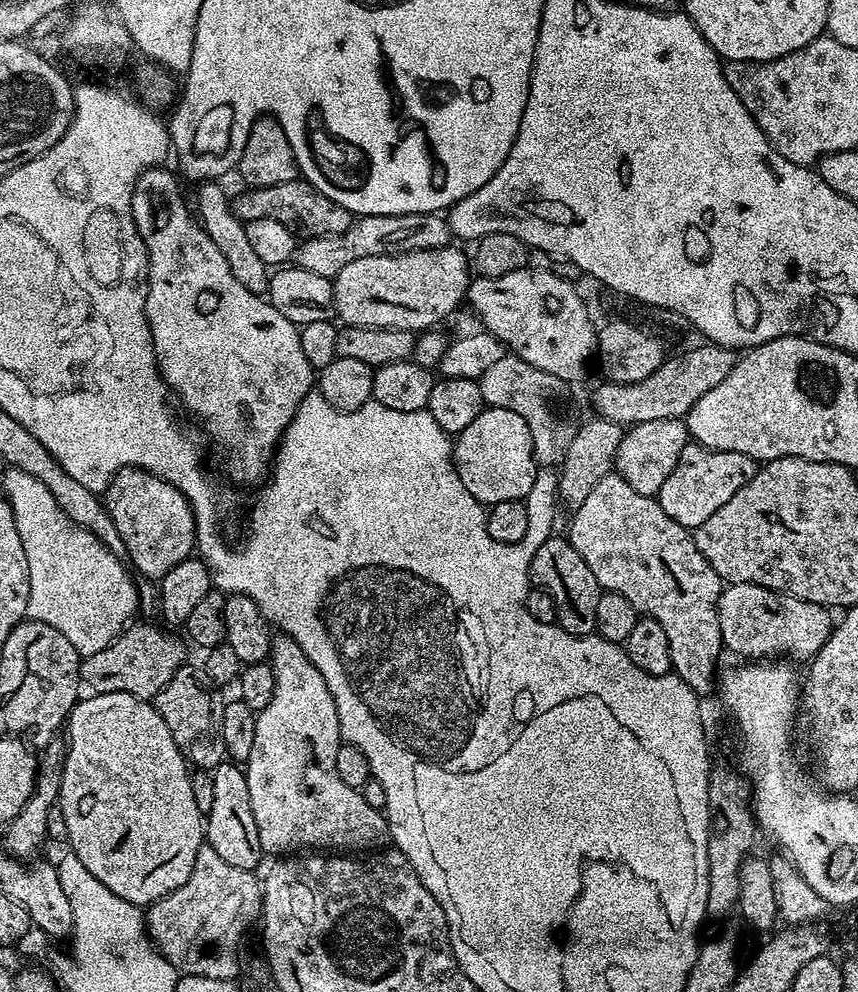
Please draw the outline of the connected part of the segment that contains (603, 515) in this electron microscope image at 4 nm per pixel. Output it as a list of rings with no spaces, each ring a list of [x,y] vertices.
[[[619,474],[602,478],[602,482],[598,482],[594,486],[594,490],[590,490],[590,494],[586,494],[586,502],[582,502],[582,506],[575,509],[571,516],[572,525],[569,526],[568,532],[566,531],[566,538],[572,543],[574,550],[578,550],[578,554],[582,554],[582,558],[585,560],[586,566],[590,566],[594,578],[598,578],[601,589],[614,594],[622,594],[622,598],[626,598],[626,602],[630,602],[630,606],[634,606],[641,617],[658,622],[658,626],[662,626],[662,630],[666,630],[666,639],[670,641],[672,672],[678,678],[682,678],[682,682],[686,682],[686,686],[690,686],[690,690],[694,690],[697,696],[707,697],[706,694],[711,688],[713,691],[714,681],[718,676],[716,655],[724,648],[722,630],[718,626],[718,610],[716,609],[716,603],[722,591],[722,581],[720,575],[714,570],[714,566],[710,566],[710,562],[706,562],[706,558],[702,558],[702,550],[698,550],[695,535],[678,522],[674,522],[674,518],[670,518],[670,514],[666,514],[666,510],[662,510],[659,499],[638,494],[638,490],[633,490]]]

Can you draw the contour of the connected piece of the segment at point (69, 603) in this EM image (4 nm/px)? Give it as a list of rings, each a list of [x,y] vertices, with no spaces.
[[[12,470],[9,473],[6,499],[12,508],[14,522],[18,526],[18,538],[22,538],[22,550],[26,550],[26,562],[30,566],[28,616],[38,622],[46,622],[46,626],[54,626],[54,630],[59,630],[69,640],[70,646],[80,652],[81,657],[93,656],[98,654],[98,650],[106,650],[106,646],[110,646],[110,642],[114,642],[114,638],[137,615],[135,587],[116,588],[108,573],[110,556],[104,544],[90,538],[85,528],[75,527],[66,513],[56,507],[54,494],[50,494],[42,482],[32,480],[30,474],[25,472]]]

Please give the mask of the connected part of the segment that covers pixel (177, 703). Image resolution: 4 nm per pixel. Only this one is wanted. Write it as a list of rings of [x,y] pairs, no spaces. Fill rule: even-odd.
[[[185,666],[166,682],[154,701],[158,714],[162,714],[162,722],[170,726],[170,734],[174,734],[174,742],[178,742],[178,750],[196,770],[211,770],[226,760],[222,742],[222,710],[226,700],[216,692],[219,692],[217,685],[203,667]]]

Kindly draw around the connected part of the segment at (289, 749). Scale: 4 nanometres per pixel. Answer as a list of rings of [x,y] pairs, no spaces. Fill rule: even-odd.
[[[283,634],[272,641],[270,663],[274,674],[274,698],[270,698],[266,707],[256,713],[254,750],[250,750],[250,758],[246,761],[254,826],[258,826],[258,838],[265,853],[280,858],[301,850],[379,849],[379,844],[389,839],[388,819],[381,809],[366,802],[361,789],[346,786],[342,778],[338,778],[336,759],[342,743],[340,719],[334,698],[326,686],[326,678],[322,678],[314,662],[302,654],[302,646]]]

